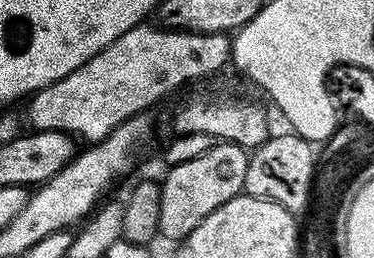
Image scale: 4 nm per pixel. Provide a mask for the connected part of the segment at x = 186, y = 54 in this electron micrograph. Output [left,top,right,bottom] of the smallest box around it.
[26,24,231,144]

